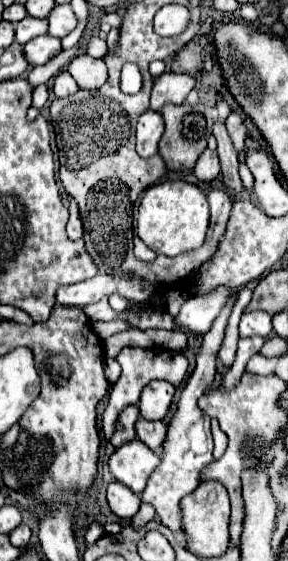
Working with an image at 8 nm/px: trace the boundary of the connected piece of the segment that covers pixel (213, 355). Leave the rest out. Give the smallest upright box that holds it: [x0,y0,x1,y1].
[141,293,237,541]

